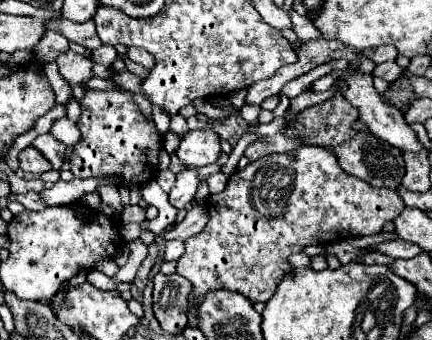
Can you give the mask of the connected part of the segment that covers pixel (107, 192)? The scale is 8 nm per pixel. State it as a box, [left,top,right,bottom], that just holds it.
[97,185,123,213]

